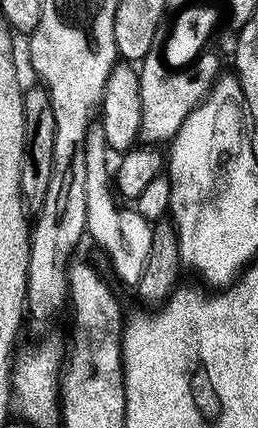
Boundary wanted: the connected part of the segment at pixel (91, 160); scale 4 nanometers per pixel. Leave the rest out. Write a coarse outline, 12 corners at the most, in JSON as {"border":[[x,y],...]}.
{"border":[[99,123],[84,141],[85,227],[135,287],[153,225],[117,205]]}

